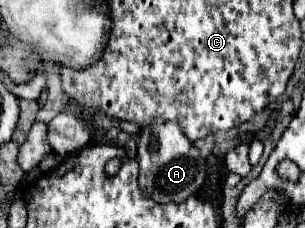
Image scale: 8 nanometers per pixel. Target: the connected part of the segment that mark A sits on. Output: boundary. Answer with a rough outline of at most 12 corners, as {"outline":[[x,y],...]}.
{"outline":[[177,123],[145,127],[137,145],[141,193],[183,203],[205,161]]}

